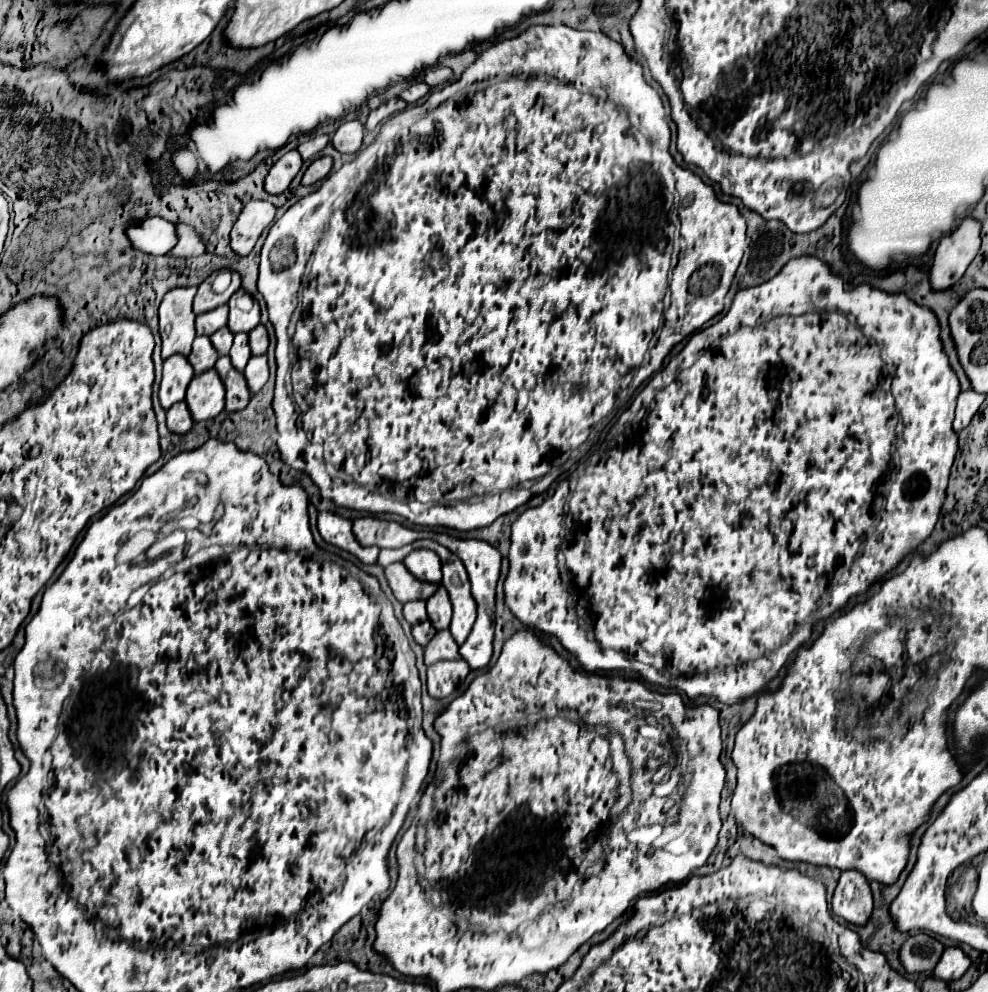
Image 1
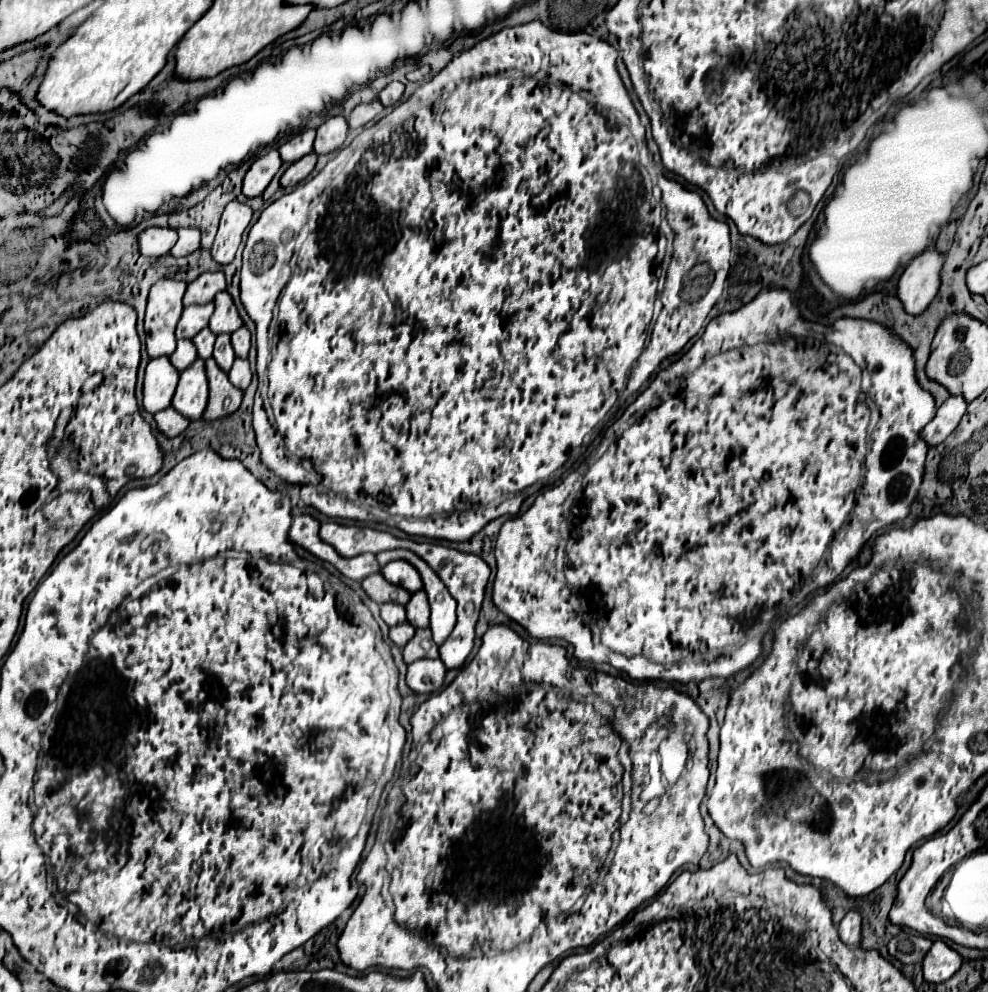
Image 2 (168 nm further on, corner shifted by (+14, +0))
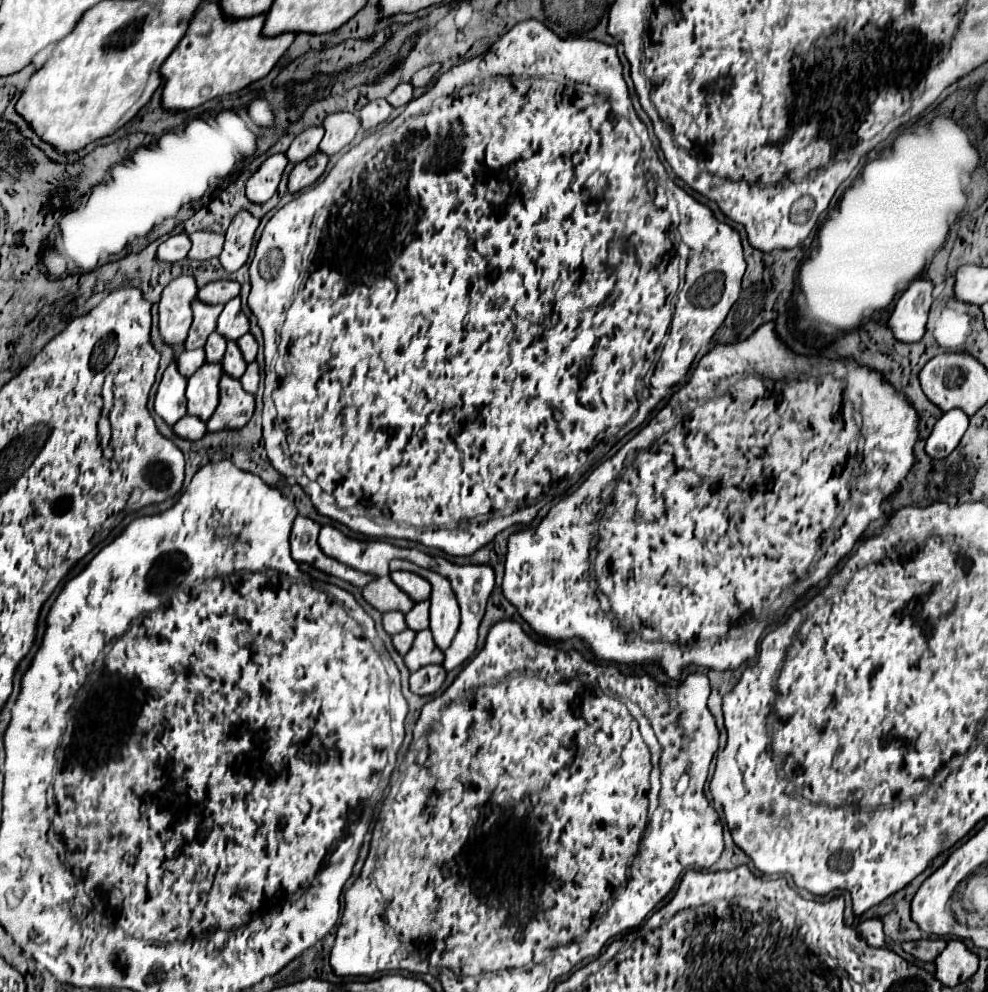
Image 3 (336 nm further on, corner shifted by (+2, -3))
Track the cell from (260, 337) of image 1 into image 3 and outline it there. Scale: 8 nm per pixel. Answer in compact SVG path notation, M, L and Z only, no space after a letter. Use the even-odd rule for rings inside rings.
M250 332L244 334L242 338L238 338L236 344L238 344L238 348L240 348L240 352L242 352L242 356L244 356L246 362L254 362L256 360L258 344L256 344L256 340L254 340L254 336Z

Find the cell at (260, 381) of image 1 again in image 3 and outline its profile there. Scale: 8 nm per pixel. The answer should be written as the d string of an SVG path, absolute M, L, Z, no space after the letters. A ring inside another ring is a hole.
M250 362L248 368L246 368L246 372L244 372L244 376L240 378L240 382L242 382L242 386L244 386L246 392L256 394L258 380L260 380L260 376L258 376L258 362Z

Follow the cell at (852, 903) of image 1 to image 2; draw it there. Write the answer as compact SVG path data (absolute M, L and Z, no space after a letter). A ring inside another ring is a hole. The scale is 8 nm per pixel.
M848 911L844 915L844 919L840 921L840 927L838 927L840 939L846 945L858 945L860 943L860 925L862 925L860 913L858 911Z

